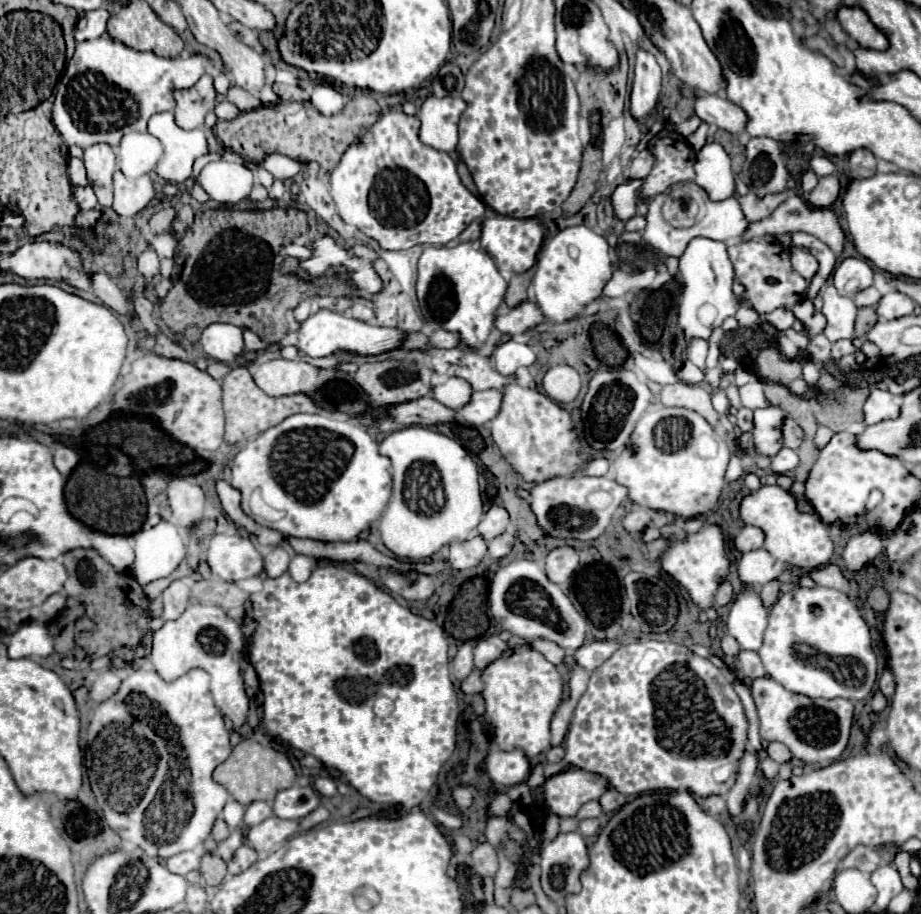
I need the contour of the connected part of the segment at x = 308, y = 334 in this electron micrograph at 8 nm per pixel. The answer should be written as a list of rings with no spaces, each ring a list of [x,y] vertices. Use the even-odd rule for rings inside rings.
[[[321,308],[319,312],[311,314],[305,322],[301,322],[301,328],[297,334],[297,348],[311,358],[329,356],[337,350],[349,350],[349,352],[357,352],[357,354],[381,354],[381,352],[389,352],[389,350],[401,346],[403,340],[405,340],[405,332],[401,332],[397,328],[371,326],[371,324],[355,320],[351,316],[343,316],[343,314],[331,312],[327,308]]]

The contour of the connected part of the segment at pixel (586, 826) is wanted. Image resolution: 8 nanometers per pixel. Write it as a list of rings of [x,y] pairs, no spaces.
[[[587,818],[587,820],[581,820],[581,822],[579,822],[579,832],[581,832],[583,836],[593,836],[593,834],[599,832],[601,824],[603,824],[601,818]]]

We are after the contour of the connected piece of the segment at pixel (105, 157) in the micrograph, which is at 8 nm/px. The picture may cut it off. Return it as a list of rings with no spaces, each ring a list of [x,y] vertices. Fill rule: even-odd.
[[[95,144],[85,148],[83,164],[87,170],[87,178],[95,186],[111,186],[115,164],[115,152],[107,144]]]

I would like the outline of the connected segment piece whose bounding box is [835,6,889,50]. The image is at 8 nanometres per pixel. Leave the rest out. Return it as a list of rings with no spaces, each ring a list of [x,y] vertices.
[[[839,6],[835,18],[839,20],[841,28],[861,46],[869,50],[887,50],[889,40],[887,36],[871,22],[867,12],[859,6]]]

